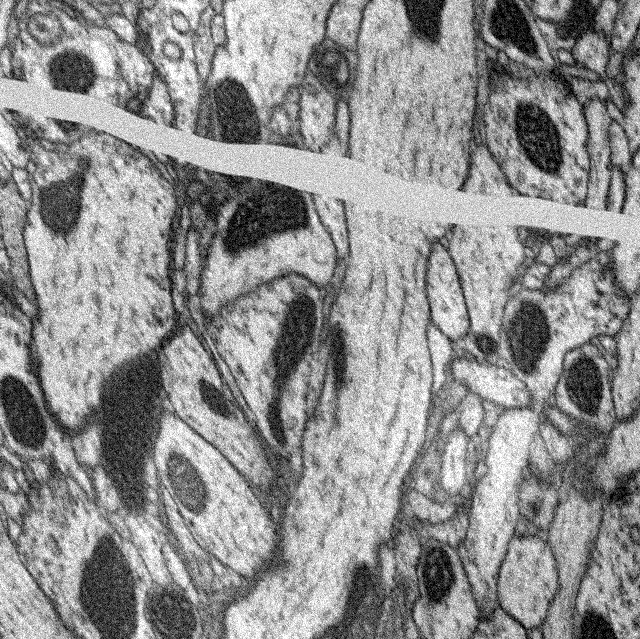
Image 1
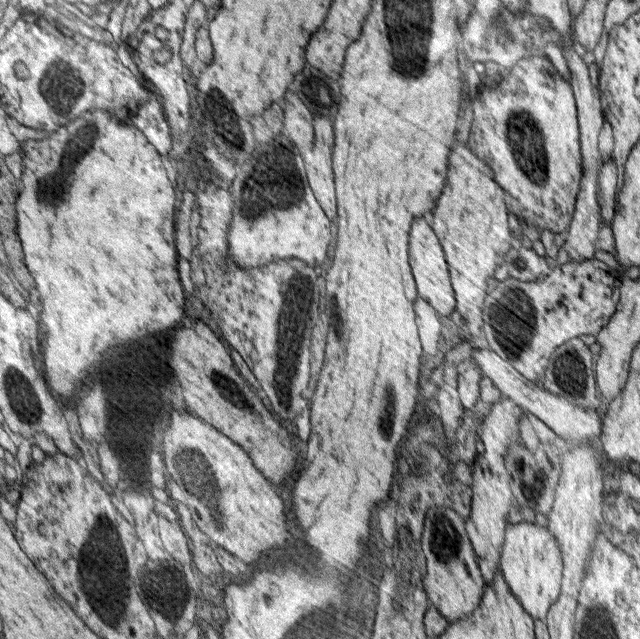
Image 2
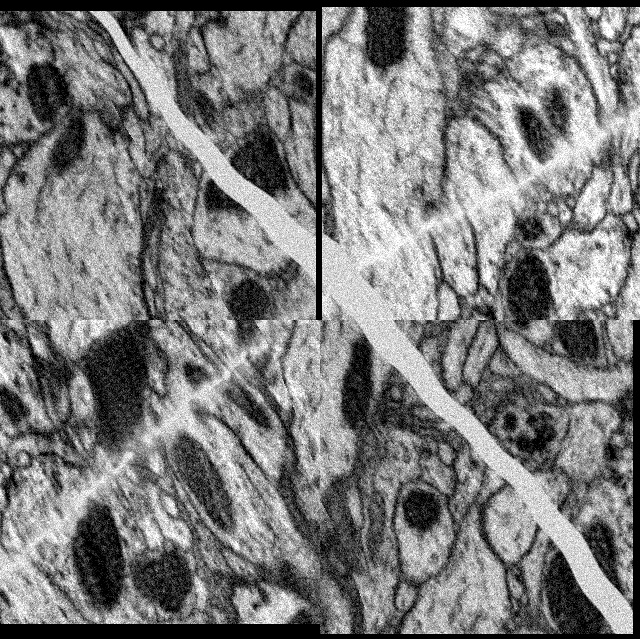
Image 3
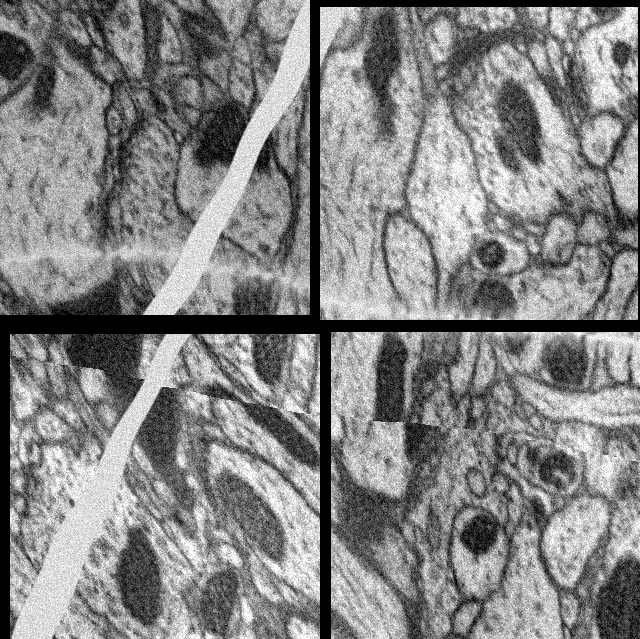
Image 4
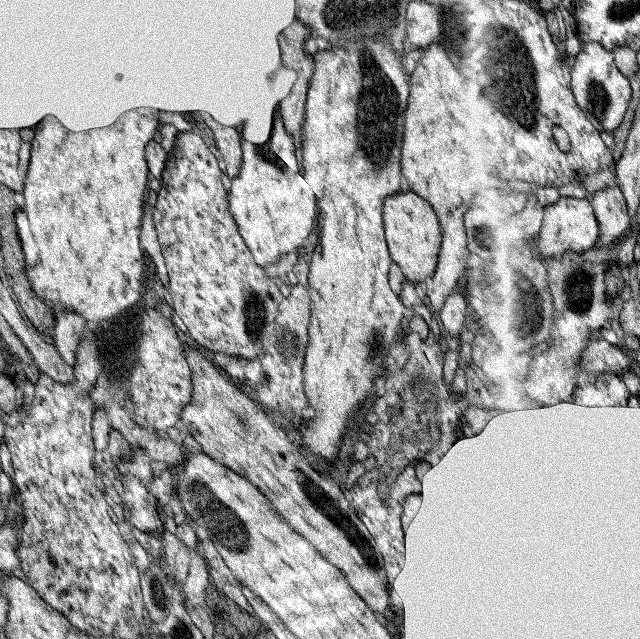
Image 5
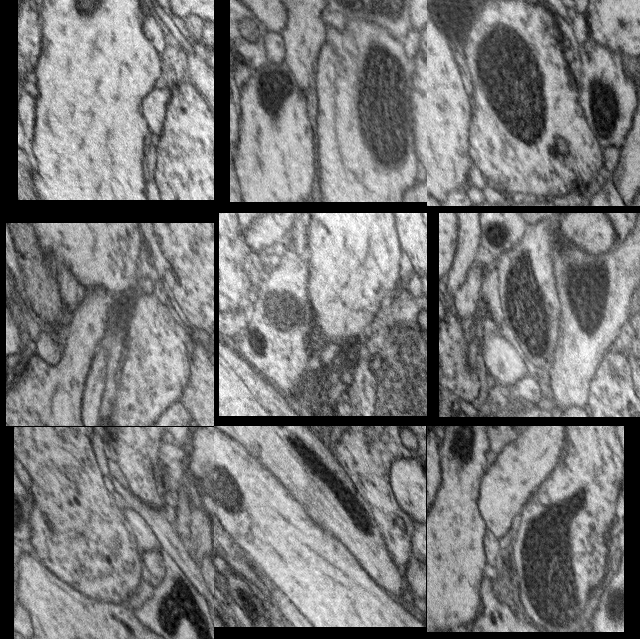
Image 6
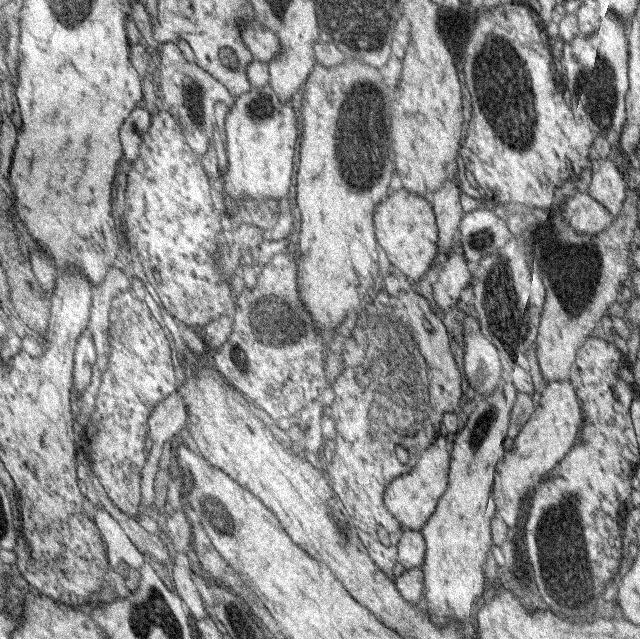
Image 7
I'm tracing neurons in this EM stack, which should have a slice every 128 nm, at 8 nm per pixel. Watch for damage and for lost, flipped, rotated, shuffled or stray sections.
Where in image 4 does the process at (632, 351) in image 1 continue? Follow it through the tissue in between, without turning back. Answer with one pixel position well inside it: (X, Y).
(628, 266)

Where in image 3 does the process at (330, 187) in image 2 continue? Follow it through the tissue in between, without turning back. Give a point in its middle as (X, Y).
(300, 149)

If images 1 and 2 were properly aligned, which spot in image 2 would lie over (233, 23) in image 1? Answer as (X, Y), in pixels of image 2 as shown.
(221, 40)

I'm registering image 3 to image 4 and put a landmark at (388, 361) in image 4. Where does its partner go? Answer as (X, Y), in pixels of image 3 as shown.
(353, 331)

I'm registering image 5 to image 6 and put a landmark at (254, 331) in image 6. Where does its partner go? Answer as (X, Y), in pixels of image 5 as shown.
(256, 364)

